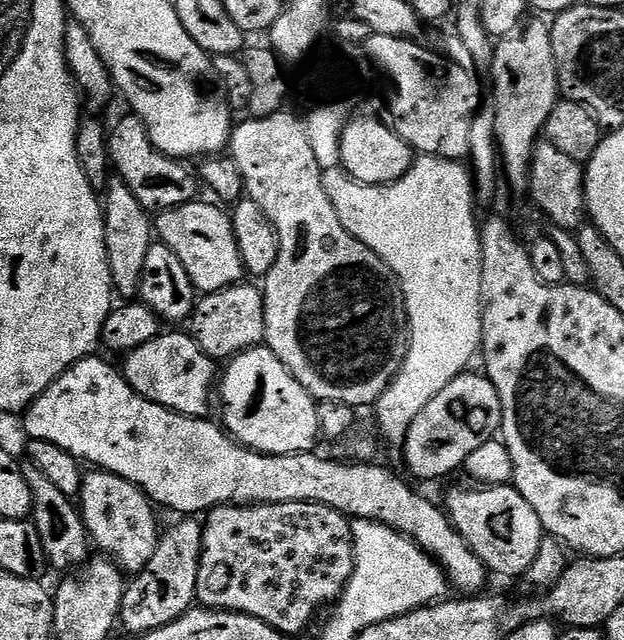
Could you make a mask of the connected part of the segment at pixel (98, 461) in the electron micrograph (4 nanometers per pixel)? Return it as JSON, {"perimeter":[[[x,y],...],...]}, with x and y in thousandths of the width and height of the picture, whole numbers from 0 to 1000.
{"perimeter":[[[155,553],[135,556],[127,566],[120,566],[99,588],[88,597],[82,597],[82,603],[75,603],[75,609],[69,609],[69,616],[63,616],[63,622],[56,622],[56,628],[48,631],[37,645],[42,675],[48,688],[67,688],[69,691],[82,691],[82,697],[95,697],[95,703],[107,703],[107,709],[119,713],[122,719],[135,722],[138,727],[147,728],[155,734],[181,738],[191,747],[204,747],[204,753],[220,758],[247,789],[256,791],[260,795],[272,794],[277,800],[290,800],[292,808],[309,809],[317,803],[333,803],[340,794],[349,794],[353,788],[452,788],[454,784],[492,784],[494,788],[522,788],[527,794],[548,800],[551,806],[558,806],[566,813],[599,813],[609,819],[617,819],[623,825],[630,825],[635,831],[644,831],[675,855],[686,869],[694,870],[707,884],[708,894],[713,895],[718,911],[734,919],[739,928],[764,928],[771,917],[777,913],[777,900],[780,902],[780,889],[776,878],[766,872],[760,863],[752,858],[752,848],[734,834],[726,817],[712,792],[692,788],[688,781],[679,781],[665,764],[655,756],[647,756],[633,739],[623,731],[609,731],[609,723],[593,722],[590,725],[548,725],[546,720],[532,716],[508,713],[502,706],[481,706],[479,709],[460,709],[458,713],[429,713],[420,706],[410,706],[401,700],[393,700],[388,694],[380,692],[353,661],[340,663],[340,655],[317,653],[313,650],[290,650],[284,644],[276,644],[272,638],[255,634],[248,628],[242,628],[236,622],[229,622],[212,606],[200,594],[199,586],[192,580],[188,581],[168,563],[160,563]]]}

